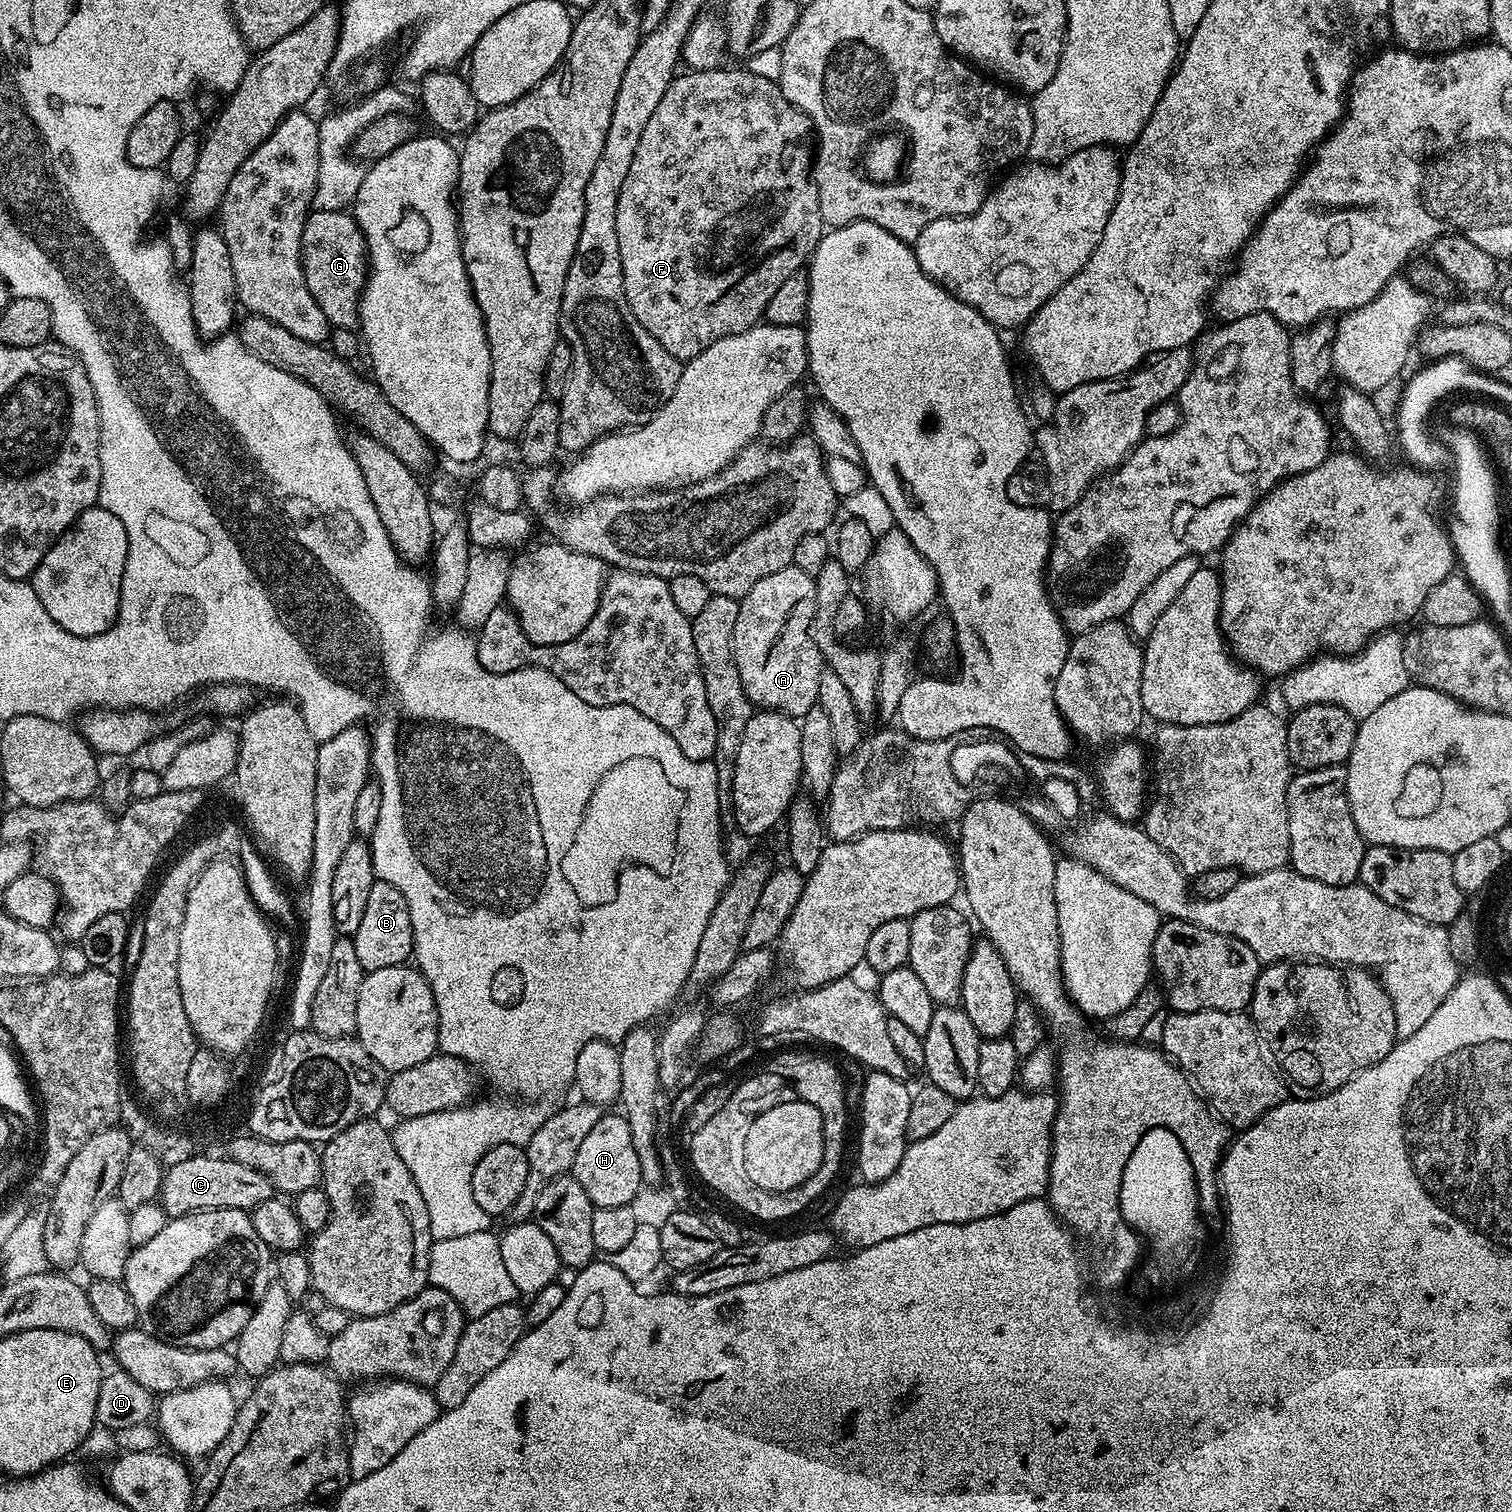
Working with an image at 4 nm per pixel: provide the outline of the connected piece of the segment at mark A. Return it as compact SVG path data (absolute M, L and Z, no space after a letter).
M791 566L782 570L774 570L774 574L766 574L740 600L740 609L738 610L738 622L734 622L734 658L738 666L738 678L742 678L742 690L750 698L750 702L757 709L771 710L773 712L785 712L787 716L793 718L803 718L812 708L817 707L816 699L818 698L818 678L822 678L825 670L824 659L818 650L818 646L812 637L812 623L814 622L814 610L816 609L816 581L813 576L806 574L802 570Z

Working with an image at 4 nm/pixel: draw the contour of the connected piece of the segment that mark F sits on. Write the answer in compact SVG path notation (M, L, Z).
M717 66L703 70L684 70L677 75L676 79L670 82L666 94L662 94L662 102L658 102L658 110L654 110L654 114L650 114L650 122L646 122L646 130L642 130L642 138L638 138L638 150L634 150L634 162L630 162L630 171L626 174L626 182L622 182L622 194L618 194L616 225L618 226L618 250L620 251L620 261L622 262L622 278L624 279L626 302L630 306L634 318L638 318L641 326L654 338L658 338L659 344L662 345L662 350L670 350L670 354L675 360L681 362L694 359L698 354L702 354L702 350L706 350L706 346L710 346L722 338L733 336L739 332L745 332L747 328L752 328L755 324L761 323L764 311L766 310L766 302L770 302L770 298L774 298L774 293L778 290L778 286L782 286L782 282L786 282L786 278L797 275L807 265L813 250L816 249L821 236L826 231L826 225L822 218L822 210L818 206L818 190L816 189L816 181L814 179L814 129L812 121L809 120L806 113L800 111L792 103L789 97L782 94L777 81L770 78L762 78L750 70L744 69L743 72L740 68L724 67Z

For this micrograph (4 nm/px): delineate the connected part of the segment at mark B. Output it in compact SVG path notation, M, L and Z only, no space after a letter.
M376 880L374 886L370 886L370 895L366 902L366 910L362 914L362 922L350 938L354 942L358 962L362 962L365 973L386 970L386 966L407 965L413 955L412 923L410 906L406 898L402 898L402 890L398 890L398 886L390 886L390 882L385 880Z

